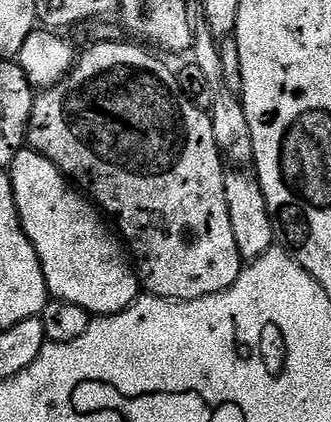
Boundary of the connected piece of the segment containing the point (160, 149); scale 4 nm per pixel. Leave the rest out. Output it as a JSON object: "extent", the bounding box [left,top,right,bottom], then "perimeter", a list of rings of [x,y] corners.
{"extent":[27,39,243,301],"perimeter":[[[118,39],[90,44],[90,49],[78,56],[72,69],[59,83],[55,83],[50,89],[40,90],[34,96],[27,134],[28,148],[43,155],[51,163],[55,163],[57,170],[64,173],[74,186],[79,187],[80,192],[84,193],[112,222],[120,240],[124,242],[131,254],[140,288],[146,294],[162,297],[168,301],[194,301],[203,299],[207,295],[215,295],[231,287],[231,283],[239,279],[243,262],[239,255],[239,247],[235,247],[235,235],[231,232],[231,215],[227,211],[227,195],[225,194],[227,165],[215,143],[215,131],[211,127],[211,119],[206,110],[195,107],[195,103],[191,103],[183,95],[183,91],[179,91],[177,75],[172,68],[169,70],[159,58],[152,57],[149,54],[152,52],[148,48],[137,43],[124,45],[123,42],[124,40]]]}

